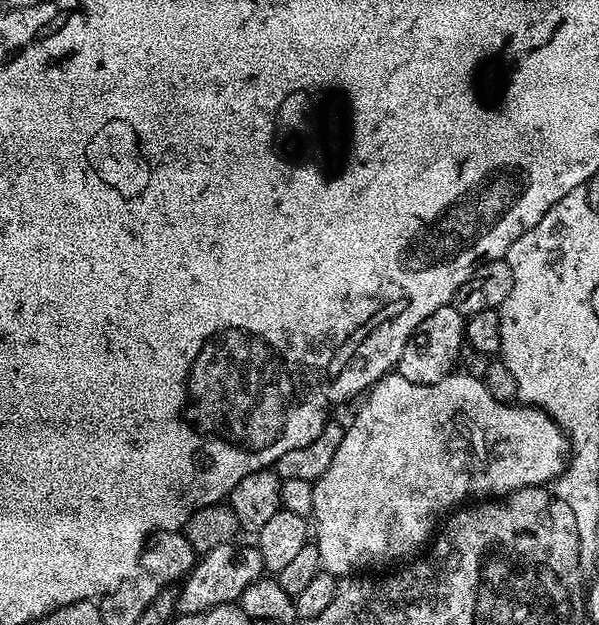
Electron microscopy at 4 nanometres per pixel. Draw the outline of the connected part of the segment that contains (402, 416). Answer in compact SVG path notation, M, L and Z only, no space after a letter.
M392 372L386 374L382 380L366 391L365 397L359 404L359 411L356 412L355 419L349 424L346 423L341 448L337 448L337 456L333 456L333 464L329 464L326 472L313 483L313 508L310 513L310 517L313 519L313 545L319 549L320 567L326 573L336 576L355 576L366 571L363 570L366 566L383 566L386 562L400 561L399 563L402 563L404 560L414 559L432 541L440 519L450 515L456 508L462 507L468 500L490 498L498 500L521 488L546 487L548 484L554 483L555 479L562 474L569 461L567 435L544 410L538 410L537 407L526 404L493 400L493 396L489 396L489 388L483 380L469 376L466 372L452 372L446 378L437 380L433 384L421 384L420 386L413 384L413 380L405 380L405 376Z

